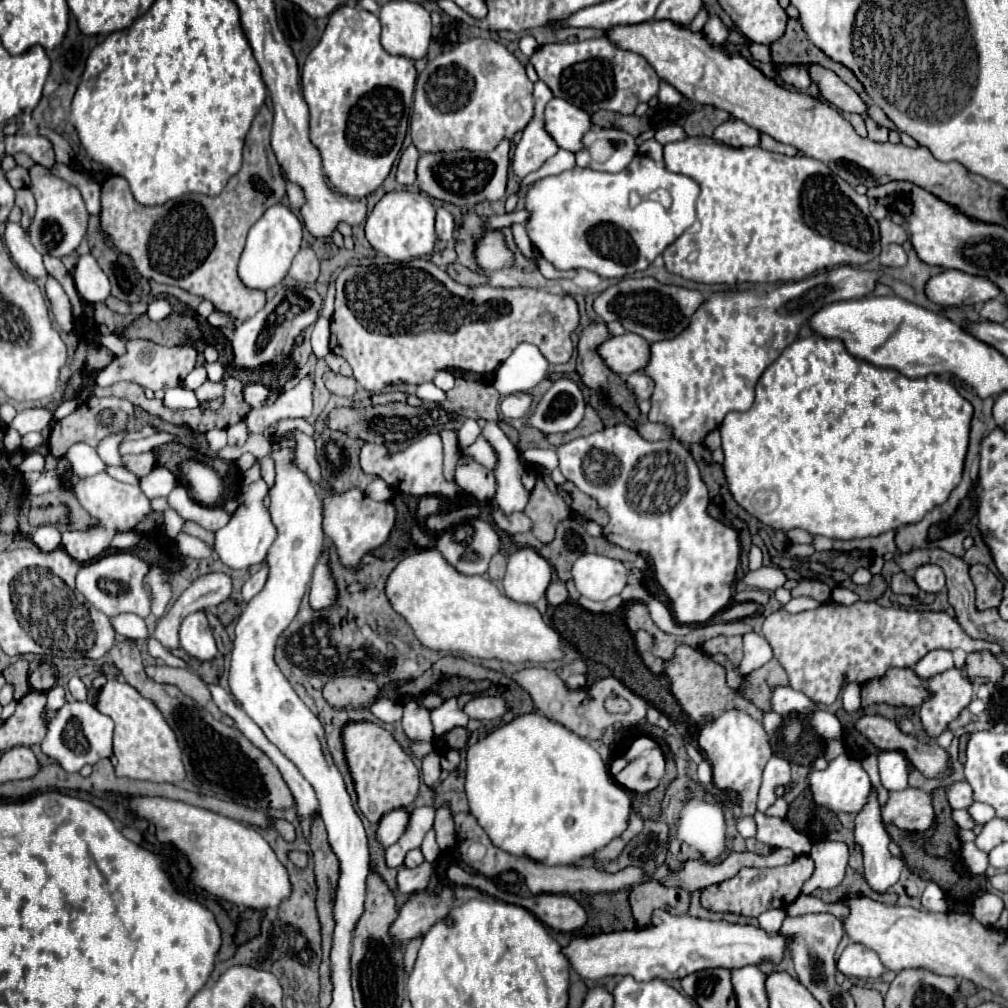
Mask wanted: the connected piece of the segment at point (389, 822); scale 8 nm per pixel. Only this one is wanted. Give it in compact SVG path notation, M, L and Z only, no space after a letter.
M404 808L388 812L380 820L380 828L378 828L378 840L380 840L380 844L384 848L388 848L390 844L394 844L404 834L406 824L408 824L408 812Z

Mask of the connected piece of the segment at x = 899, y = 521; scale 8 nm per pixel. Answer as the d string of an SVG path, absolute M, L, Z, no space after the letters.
M812 334L808 338L800 338L792 342L786 350L782 350L778 360L766 368L764 378L760 378L756 384L756 398L750 410L730 412L724 418L724 422L720 424L722 450L726 456L724 472L726 472L728 488L734 500L744 510L748 510L754 518L758 518L760 522L776 530L786 532L792 528L802 528L810 534L820 534L820 536L836 538L836 540L842 540L842 536L846 534L870 536L870 534L882 534L888 530L896 530L900 526L920 522L926 516L926 512L944 504L950 492L960 484L962 470L964 470L964 458L968 450L968 434L970 434L972 416L974 416L972 404L966 398L962 398L956 392L956 388L950 382L946 382L944 378L930 374L930 376L912 380L892 368L878 368L878 366L872 366L848 354L840 340L828 340L818 334Z

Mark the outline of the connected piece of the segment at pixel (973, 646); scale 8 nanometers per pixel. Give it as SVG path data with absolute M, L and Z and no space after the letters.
M826 602L800 614L776 610L764 620L762 634L772 646L774 658L786 670L790 688L826 706L836 700L844 684L862 684L882 678L888 668L912 668L932 650L960 648L966 653L1003 653L996 643L970 638L946 612L908 612L900 608L882 608L876 602L856 602L852 606Z

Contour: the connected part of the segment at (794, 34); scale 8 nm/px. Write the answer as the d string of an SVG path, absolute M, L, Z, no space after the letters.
M788 20L788 26L786 26L786 32L782 38L778 38L774 44L772 44L772 60L774 64L798 64L798 66L808 66L812 62L824 66L824 68L830 68L832 72L836 72L852 90L856 90L860 94L860 98L864 102L868 102L868 94L866 90L862 88L862 84L858 82L858 78L842 64L830 60L820 48L816 48L804 34L802 26L798 20Z

